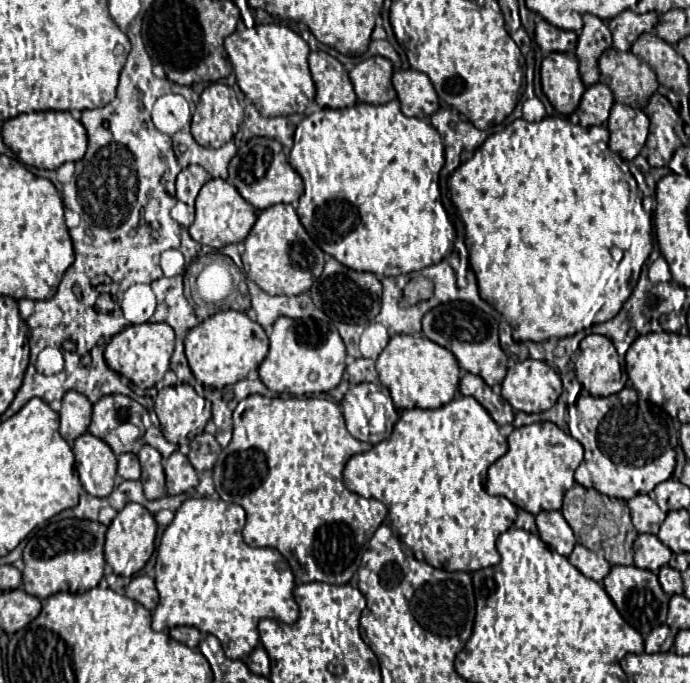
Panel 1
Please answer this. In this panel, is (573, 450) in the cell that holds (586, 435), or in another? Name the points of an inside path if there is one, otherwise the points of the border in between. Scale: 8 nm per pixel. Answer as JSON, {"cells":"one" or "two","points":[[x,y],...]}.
{"cells":"two","points":[[566,430],[573,438],[578,440],[578,442],[580,442],[580,444],[584,446],[584,459]]}

